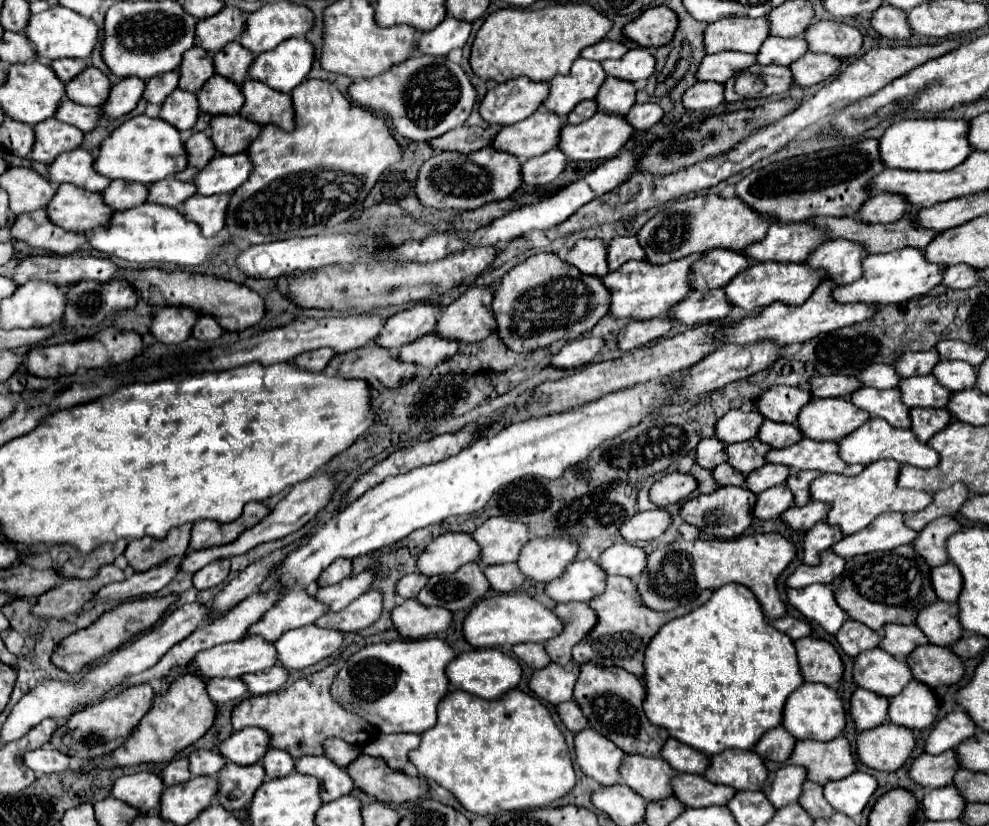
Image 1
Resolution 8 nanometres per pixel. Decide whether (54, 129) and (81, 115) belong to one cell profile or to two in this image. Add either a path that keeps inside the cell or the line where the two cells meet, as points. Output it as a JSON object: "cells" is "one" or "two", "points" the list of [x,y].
{"cells":"two","points":[[55,117],[66,124],[80,128],[85,133]]}

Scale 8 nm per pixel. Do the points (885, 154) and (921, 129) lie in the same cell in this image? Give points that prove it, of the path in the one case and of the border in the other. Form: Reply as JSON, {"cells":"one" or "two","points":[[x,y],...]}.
{"cells":"one","points":[[884,153],[898,137]]}

